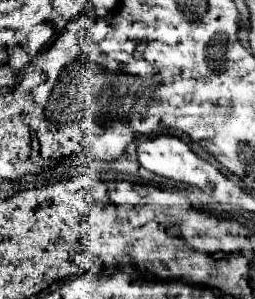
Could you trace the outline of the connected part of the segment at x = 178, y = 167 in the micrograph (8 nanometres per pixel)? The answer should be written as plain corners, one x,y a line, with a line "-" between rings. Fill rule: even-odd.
163,132
163,134
157,134
153,140
145,140
137,146
137,156
139,156
139,164
143,168
147,168
149,172
157,174
157,176
163,176
163,178
169,178
169,180
179,180
179,182
185,182
198,188
205,188
205,186
211,186
215,179
227,178
216,167
205,162
203,158
199,158
191,148
189,144
185,144
177,134
173,132

